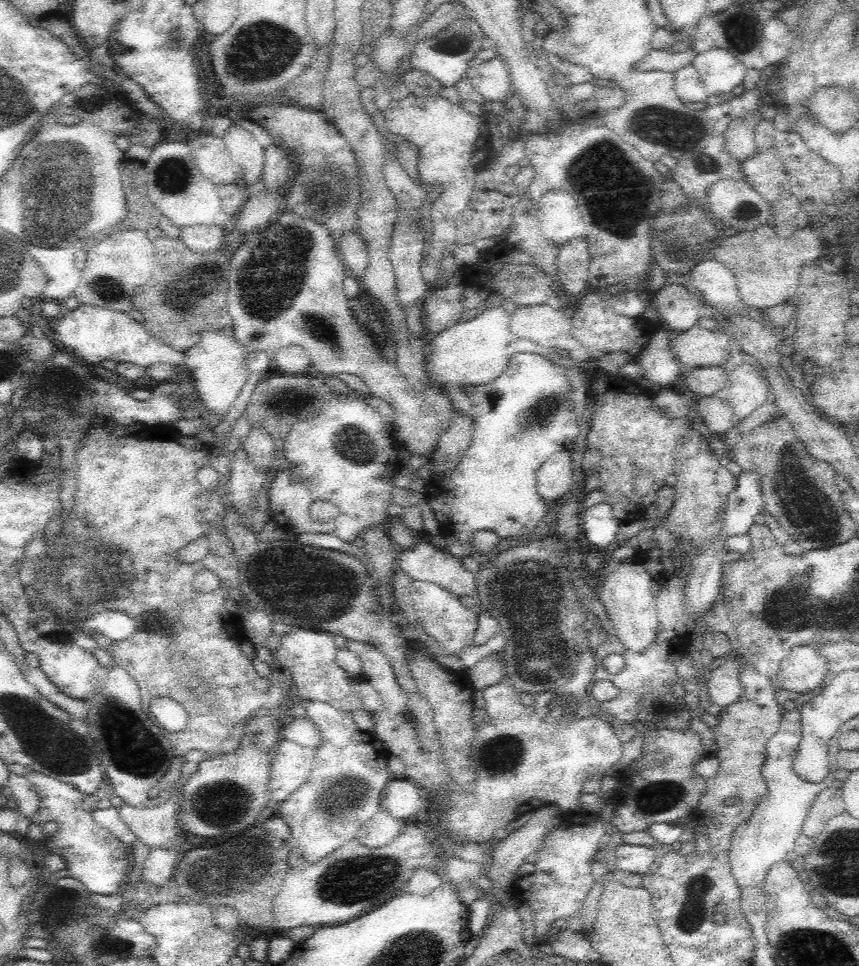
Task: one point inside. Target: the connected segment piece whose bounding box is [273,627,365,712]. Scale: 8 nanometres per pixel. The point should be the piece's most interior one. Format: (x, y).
(308, 655)

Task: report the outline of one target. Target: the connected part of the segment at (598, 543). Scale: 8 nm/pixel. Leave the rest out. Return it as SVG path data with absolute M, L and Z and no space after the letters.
M609 503L596 504L581 513L581 528L588 542L601 549L614 547L621 524Z

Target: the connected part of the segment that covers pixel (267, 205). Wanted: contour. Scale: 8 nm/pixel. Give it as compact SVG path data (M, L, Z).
M266 187L252 195L237 212L236 226L243 234L250 234L270 224L270 216L283 211L282 192L268 191Z

